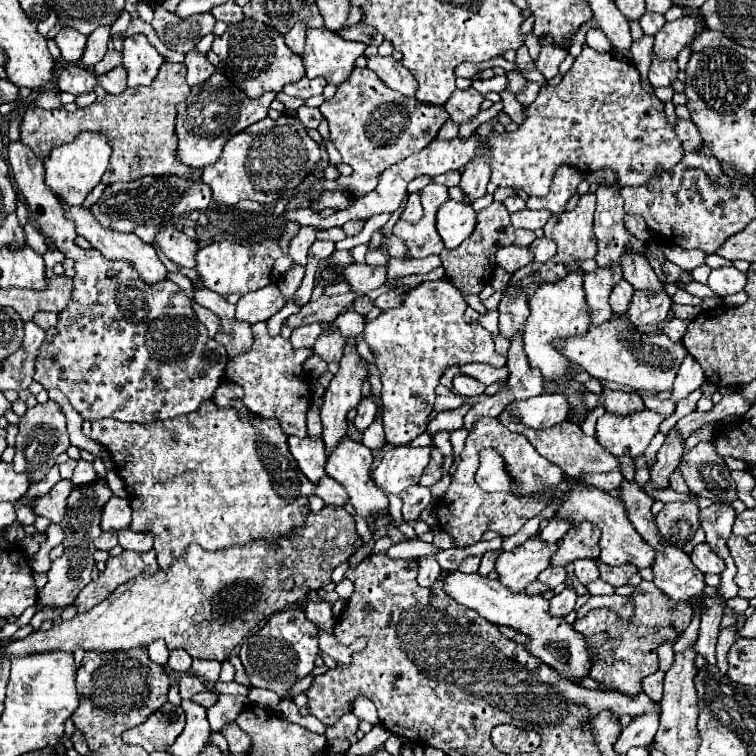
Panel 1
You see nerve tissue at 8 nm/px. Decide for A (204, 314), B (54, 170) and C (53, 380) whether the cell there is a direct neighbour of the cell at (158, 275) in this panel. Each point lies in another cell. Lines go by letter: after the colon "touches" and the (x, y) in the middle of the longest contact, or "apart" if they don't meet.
A: apart
B: touches (71, 204)
C: touches (127, 263)

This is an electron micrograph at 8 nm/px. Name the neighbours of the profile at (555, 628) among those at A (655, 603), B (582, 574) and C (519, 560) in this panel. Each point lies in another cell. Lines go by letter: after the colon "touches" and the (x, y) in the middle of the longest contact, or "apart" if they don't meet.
A: touches (586, 646)
B: apart
C: touches (508, 587)

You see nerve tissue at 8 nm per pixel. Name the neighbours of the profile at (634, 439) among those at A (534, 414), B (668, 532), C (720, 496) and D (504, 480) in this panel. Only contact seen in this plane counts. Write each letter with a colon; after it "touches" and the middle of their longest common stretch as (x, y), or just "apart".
A: apart
B: apart
C: apart
D: apart

